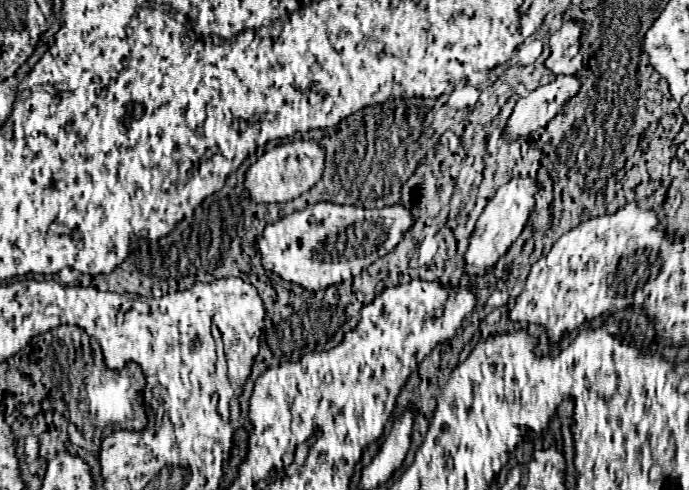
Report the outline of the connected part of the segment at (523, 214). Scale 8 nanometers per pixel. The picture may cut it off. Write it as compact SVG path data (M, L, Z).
M532 177L512 179L510 183L502 185L496 191L496 195L484 207L484 211L482 211L478 223L476 223L476 229L470 237L470 247L464 255L464 269L468 273L484 275L508 251L508 247L518 239L518 235L522 233L528 217L534 211L536 193L538 193L538 181L532 179Z

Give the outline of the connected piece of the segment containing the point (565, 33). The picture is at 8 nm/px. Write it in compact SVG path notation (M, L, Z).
M566 21L550 37L550 57L546 67L556 75L576 75L582 69L582 45L584 27L578 21Z

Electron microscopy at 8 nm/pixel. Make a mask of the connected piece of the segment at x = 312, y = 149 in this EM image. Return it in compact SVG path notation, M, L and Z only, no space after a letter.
M290 141L266 151L246 173L246 189L254 203L282 203L292 201L314 187L324 171L324 147L314 141Z

